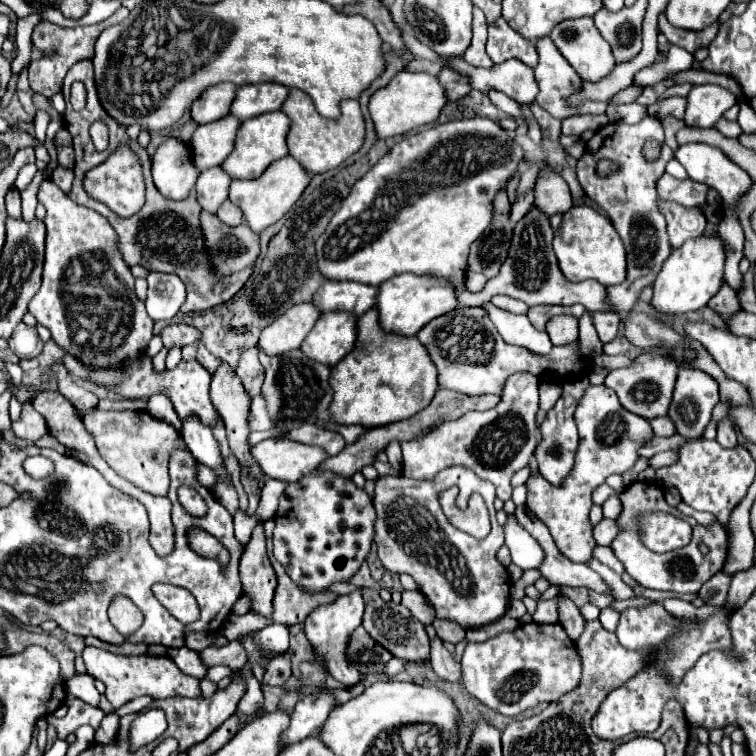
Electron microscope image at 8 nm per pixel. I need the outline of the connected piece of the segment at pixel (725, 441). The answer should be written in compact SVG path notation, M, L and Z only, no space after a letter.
M722 418L720 422L718 422L718 444L722 444L722 446L726 446L726 448L732 448L732 446L736 446L738 444L738 440L736 440L736 430L734 430L734 424L732 424L732 420L726 420L726 418Z

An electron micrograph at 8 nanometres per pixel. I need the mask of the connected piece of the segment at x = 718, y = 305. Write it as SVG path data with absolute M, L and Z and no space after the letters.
M724 284L724 288L720 288L720 292L708 302L708 308L712 308L724 322L728 322L738 310L742 310L738 296L732 288L728 288L728 284Z

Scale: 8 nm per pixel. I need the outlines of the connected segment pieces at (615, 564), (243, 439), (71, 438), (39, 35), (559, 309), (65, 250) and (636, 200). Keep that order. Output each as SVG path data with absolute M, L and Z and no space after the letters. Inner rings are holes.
M598 546L598 548L596 548L596 552L594 552L594 558L598 558L602 564L610 566L610 568L612 568L614 572L618 572L618 574L622 574L622 572L624 572L622 562L614 556L612 548L608 548L608 546Z
M220 364L220 368L216 370L214 378L212 378L212 386L210 386L210 402L212 406L216 408L216 412L220 414L220 418L224 420L224 426L226 426L226 432L228 432L228 442L230 442L230 448L234 452L234 456L238 458L240 462L240 468L248 468L248 476L254 478L258 482L258 494L266 482L266 476L260 468L260 464L256 462L256 458L252 456L250 452L250 444L248 444L248 434L250 434L250 428L248 428L248 414L250 414L250 404L252 404L252 398L250 394L246 392L246 388L242 386L240 378L236 376L236 372L228 366L228 364Z
M42 390L42 392L34 398L32 404L34 404L34 410L40 412L40 414L44 416L44 420L46 420L46 424L48 424L48 432L50 432L60 444L64 444L68 450L82 450L82 452L86 452L86 454L88 454L88 464L92 464L94 468L98 468L98 470L104 474L104 478L106 478L112 486L116 486L118 490L122 490L122 492L134 496L136 486L130 484L128 480L120 478L120 476L118 476L118 474L116 474L116 472L114 472L114 470L112 470L112 468L98 456L98 450L96 450L96 446L94 446L94 438L92 438L92 434L86 430L82 418L78 416L76 408L72 406L72 402L70 402L68 398L64 398L58 390Z
M120 8L114 16L110 16L108 20L96 24L96 26L74 26L74 28L62 28L58 24L52 24L48 20L42 20L34 32L32 32L32 44L42 50L42 58L36 62L30 62L28 72L30 72L30 86L36 94L42 94L46 98L52 98L54 94L62 92L62 80L66 76L66 70L70 70L76 62L80 60L92 60L94 58L94 42L96 38L102 34L102 30L106 26L114 26L120 24L130 12L126 8Z
M532 306L528 310L528 318L538 330L544 330L548 318L556 316L556 314L578 314L578 310L564 308L564 306Z
M42 180L38 200L46 206L46 262L42 286L30 300L30 312L52 332L58 346L80 356L84 364L120 364L120 360L128 360L128 356L140 356L152 338L154 322L146 314L144 302L134 292L134 276L122 258L114 228L104 220L104 216L70 200L50 180Z
M644 116L638 124L606 124L602 126L586 144L584 156L576 164L578 182L584 188L586 196L592 198L612 220L614 228L624 240L626 246L626 258L628 258L628 278L608 288L608 304L612 304L614 310L632 310L632 306L638 302L642 290L646 286L652 286L656 280L658 270L662 268L664 260L670 256L672 248L666 234L664 216L656 208L656 182L664 174L666 164L674 158L674 152L670 148L662 148L662 154L656 162L646 162L642 156L642 146L648 138L654 138L664 144L664 128L658 118ZM600 158L614 158L620 162L620 172L608 178L596 176L596 162Z

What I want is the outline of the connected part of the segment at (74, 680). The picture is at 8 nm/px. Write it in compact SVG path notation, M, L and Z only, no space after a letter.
M82 674L82 676L72 676L68 682L66 682L66 692L84 700L86 704L90 706L100 706L100 694L98 690L94 688L94 678L88 676L88 674Z

